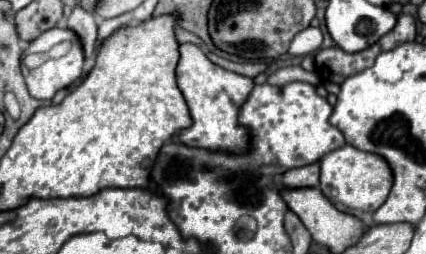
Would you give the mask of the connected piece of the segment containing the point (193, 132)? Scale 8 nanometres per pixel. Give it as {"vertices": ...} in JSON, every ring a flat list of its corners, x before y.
{"vertices":[[192,43,180,45,180,63,176,67,178,87,190,107,192,127,180,131,178,139,184,145,200,147,200,149,220,149,228,153,246,153,248,151,248,129,240,129,236,125,236,113,240,113,240,105,244,105,244,97,252,93,254,79,226,71,214,65,200,47]]}

